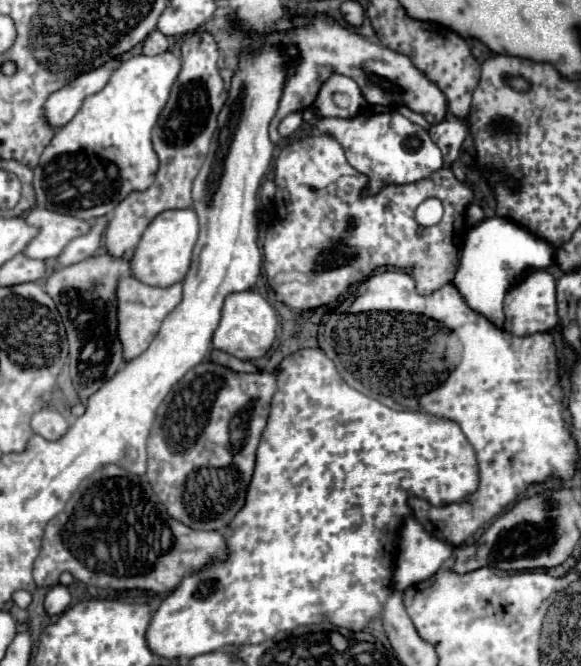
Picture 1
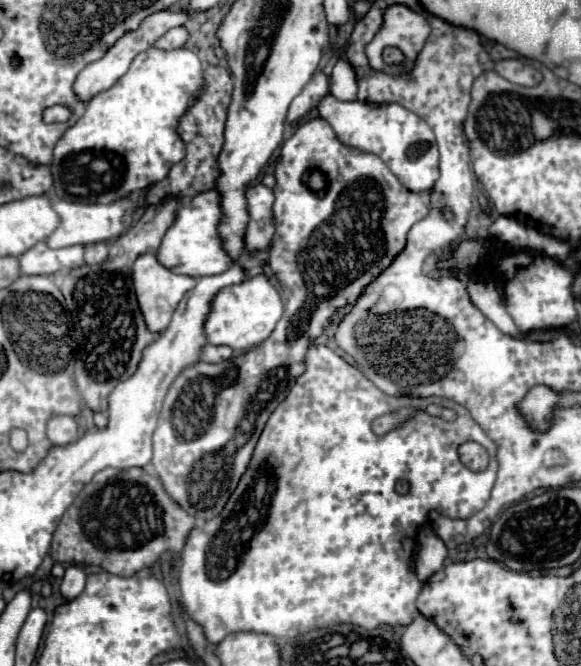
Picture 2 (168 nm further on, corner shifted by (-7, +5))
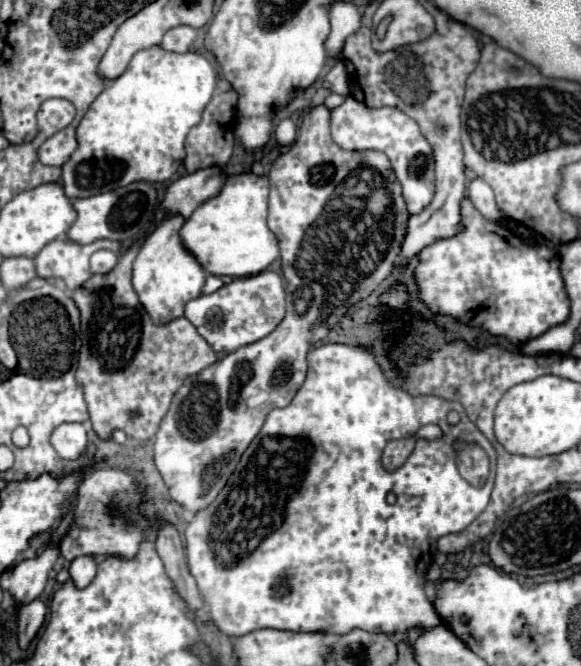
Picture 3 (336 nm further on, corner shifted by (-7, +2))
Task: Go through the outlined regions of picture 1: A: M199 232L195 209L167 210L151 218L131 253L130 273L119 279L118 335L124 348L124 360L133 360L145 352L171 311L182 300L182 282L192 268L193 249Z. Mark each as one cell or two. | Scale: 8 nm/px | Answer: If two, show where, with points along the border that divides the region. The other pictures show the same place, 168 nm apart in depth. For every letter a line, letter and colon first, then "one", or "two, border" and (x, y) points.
A: two, border (129, 274), (134, 275), (149, 285), (166, 286), (173, 283), (181, 283)

